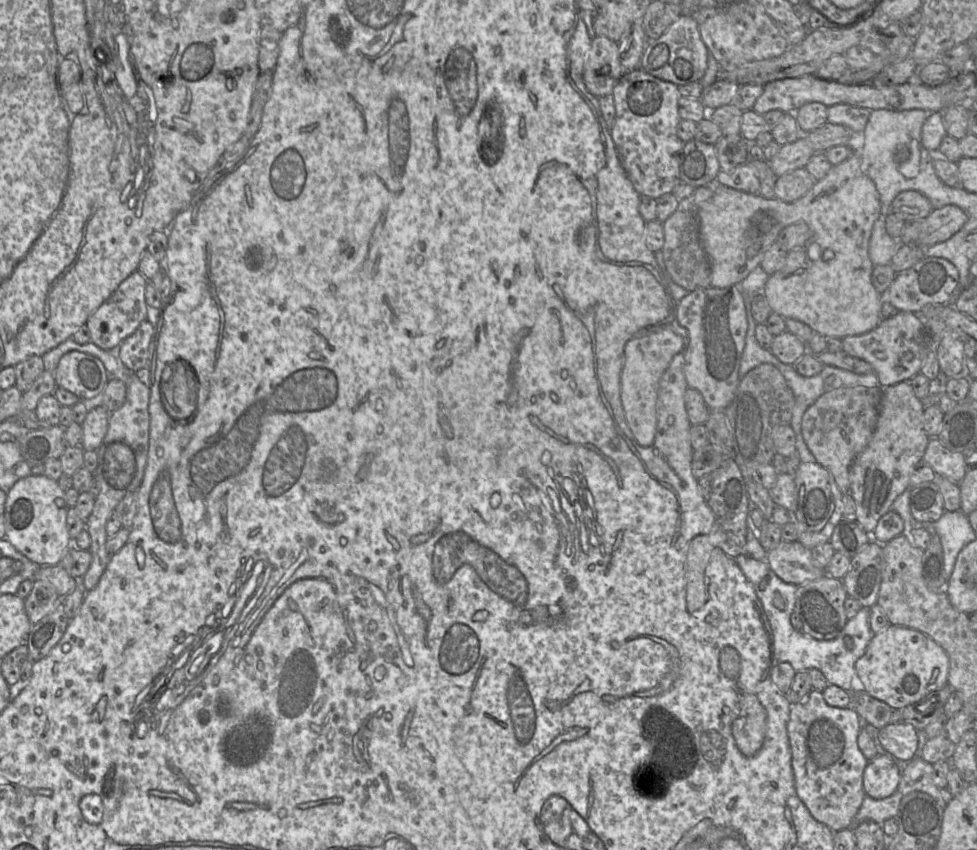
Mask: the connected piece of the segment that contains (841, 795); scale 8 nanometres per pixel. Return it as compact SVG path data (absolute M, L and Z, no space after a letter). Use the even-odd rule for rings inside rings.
M814 689L803 701L791 704L787 732L796 793L812 817L833 832L850 826L866 796L863 773L868 760L857 742L862 724L852 708L830 706Z

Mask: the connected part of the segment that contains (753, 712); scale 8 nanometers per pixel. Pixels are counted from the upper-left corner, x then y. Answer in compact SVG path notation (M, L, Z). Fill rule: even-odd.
M749 694L741 703L746 716L734 720L732 735L741 754L753 757L764 743L767 712L755 694Z

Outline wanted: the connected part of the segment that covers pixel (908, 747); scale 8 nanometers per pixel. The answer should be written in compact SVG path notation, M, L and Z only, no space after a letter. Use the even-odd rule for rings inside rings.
M900 722L888 724L877 731L877 738L885 750L900 764L906 764L916 756L918 734L911 724Z

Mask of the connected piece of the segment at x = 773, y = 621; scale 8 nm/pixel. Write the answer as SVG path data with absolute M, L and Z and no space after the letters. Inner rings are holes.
M746 554L735 558L736 563L742 570L747 580L752 584L757 597L759 598L766 617L769 621L773 634L774 657L778 663L788 662L796 672L806 672L810 669L818 669L823 673L828 683L839 686L849 692L858 683L858 676L855 670L855 664L860 659L875 635L870 628L870 608L862 607L857 615L848 620L840 634L832 640L816 640L802 632L796 631L790 622L791 614L794 611L796 603L796 590L794 584L783 582L770 568L767 561L756 560ZM768 579L765 589L760 589L760 583ZM775 595L781 595L785 601L785 608L779 610L773 604ZM845 637L851 637L854 642L854 648L848 650L845 647Z

